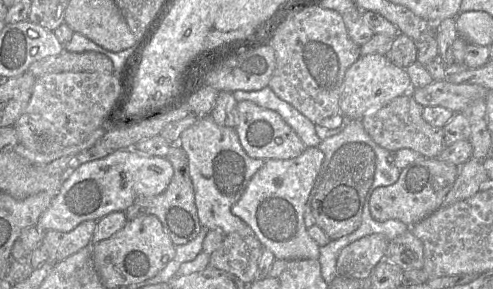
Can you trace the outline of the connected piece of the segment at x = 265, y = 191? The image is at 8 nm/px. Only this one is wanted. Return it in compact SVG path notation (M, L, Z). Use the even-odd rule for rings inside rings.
M307 147L305 151L291 159L268 159L265 160L264 165L252 176L249 180L241 197L232 205L231 213L240 218L249 228L253 231L257 239L263 246L263 249L267 249L273 253L277 260L293 260L293 259L318 259L320 246L308 235L307 228L304 224L304 211L309 194L314 186L314 181L318 175L318 172L324 161L324 153L318 147Z

